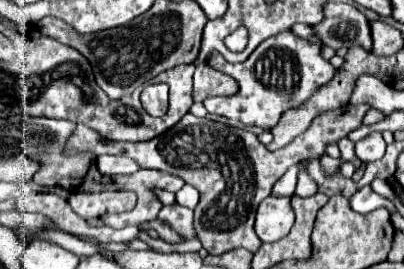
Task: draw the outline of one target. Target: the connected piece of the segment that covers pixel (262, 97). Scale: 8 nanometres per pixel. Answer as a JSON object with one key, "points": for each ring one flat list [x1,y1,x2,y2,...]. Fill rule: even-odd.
{"points":[[292,32,276,34,264,40,260,46,256,46,254,54,248,56,246,62,230,64,224,58,220,58,218,52,210,52,206,62,212,68,232,76,240,84,240,90,236,96,208,98,204,102,206,110,210,114,218,114,218,116,238,120,250,126,260,126,266,130,278,124,282,112,286,112,292,106,300,106,304,100,308,100,312,92,318,90,322,84,326,84,336,72,336,68,332,68,328,60,320,56,320,46,314,46,314,44,308,44,306,40,296,38]]}

